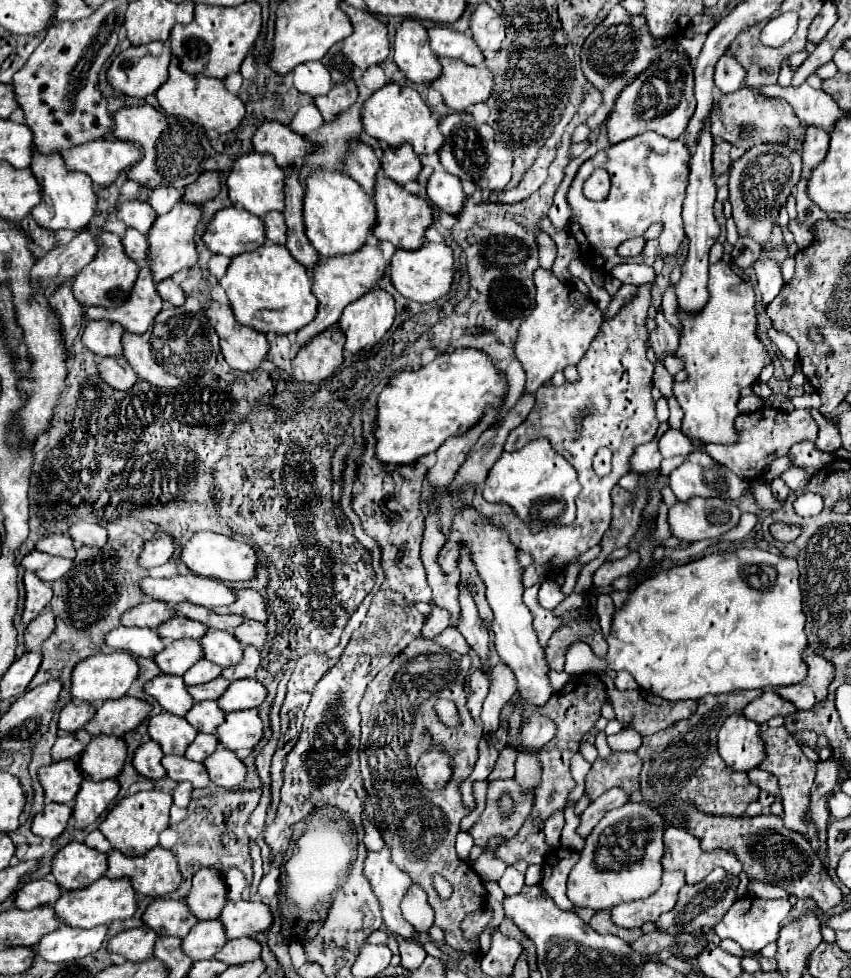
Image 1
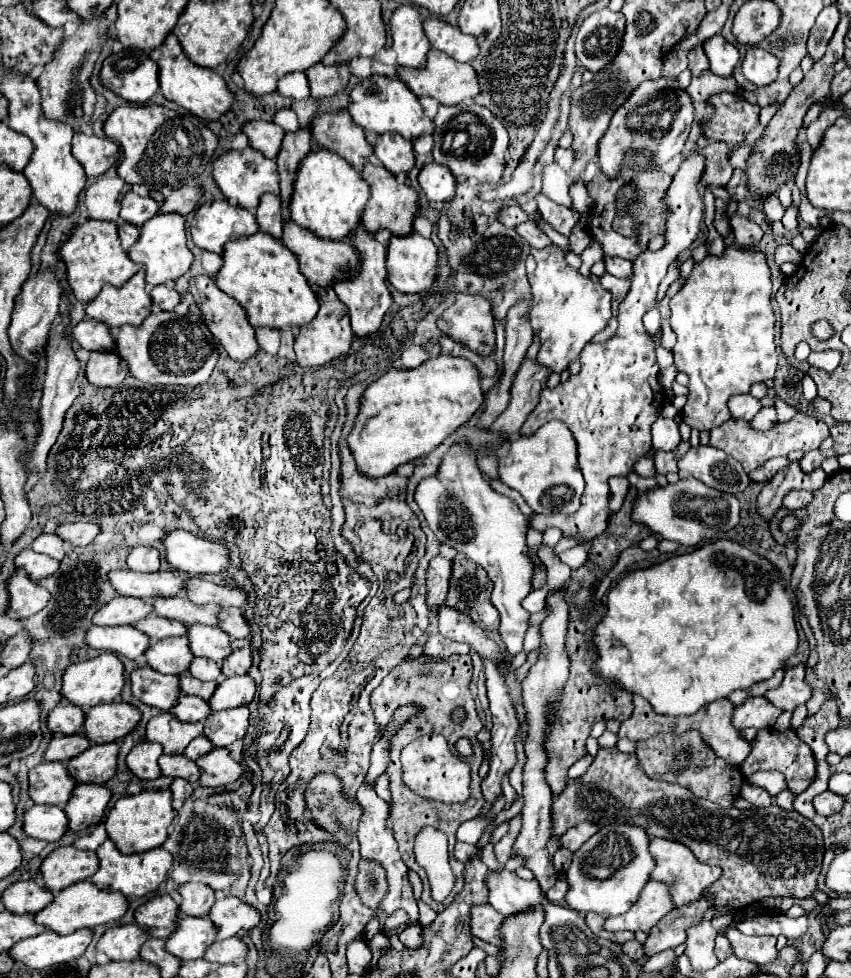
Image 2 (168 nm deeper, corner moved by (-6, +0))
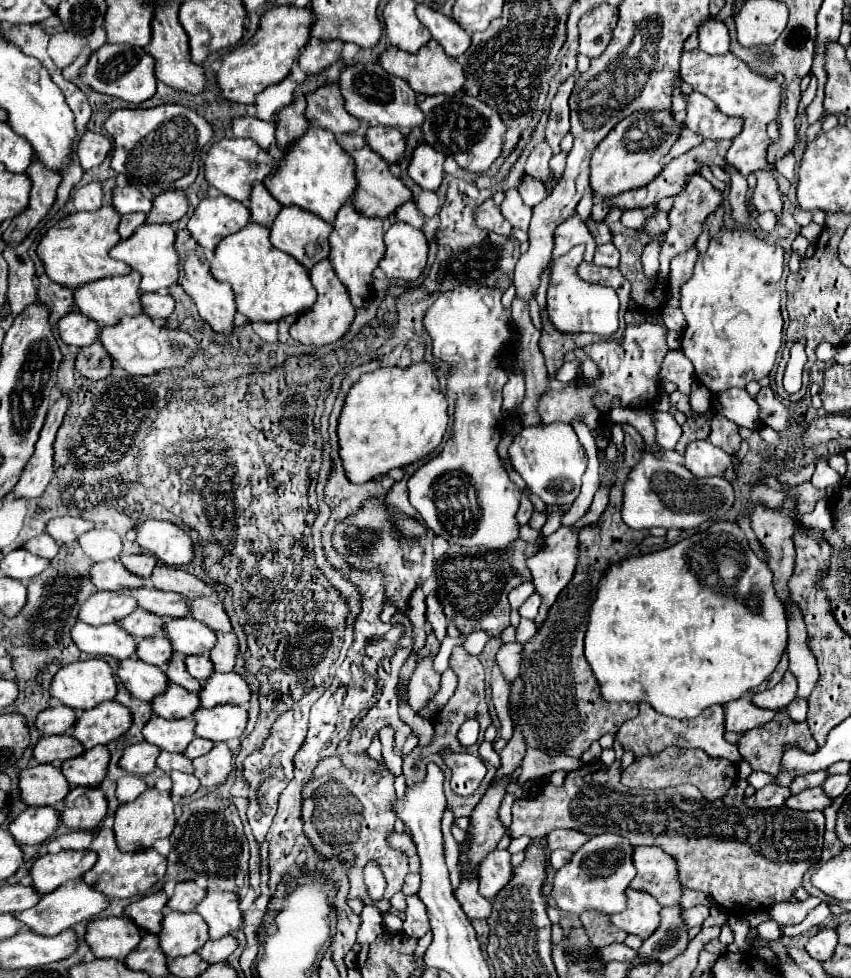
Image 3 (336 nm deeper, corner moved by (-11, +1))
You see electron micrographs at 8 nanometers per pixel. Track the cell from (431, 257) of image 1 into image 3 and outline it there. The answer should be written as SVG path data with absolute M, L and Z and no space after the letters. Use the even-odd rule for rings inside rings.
M394 223L384 235L386 255L380 261L380 269L388 279L416 281L426 269L428 241L422 231L408 223Z

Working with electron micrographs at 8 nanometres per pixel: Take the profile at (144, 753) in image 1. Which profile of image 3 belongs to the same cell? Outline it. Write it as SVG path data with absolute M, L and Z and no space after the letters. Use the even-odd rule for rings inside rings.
M142 741L142 743L126 747L120 759L120 767L132 775L148 775L156 769L158 755L160 755L158 747L154 747L148 741Z

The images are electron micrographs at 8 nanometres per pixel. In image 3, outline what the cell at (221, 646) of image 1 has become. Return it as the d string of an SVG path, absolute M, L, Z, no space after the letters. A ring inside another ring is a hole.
M190 617L166 621L164 631L172 643L172 649L184 655L210 653L216 643L216 633L210 631L210 627L206 627L204 623L198 623Z

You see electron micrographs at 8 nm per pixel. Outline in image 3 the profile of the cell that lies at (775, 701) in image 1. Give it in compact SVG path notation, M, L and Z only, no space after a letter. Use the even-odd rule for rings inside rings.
M740 697L734 703L726 703L724 713L726 713L726 731L742 731L742 733L766 725L776 715L776 711L756 707L750 697Z

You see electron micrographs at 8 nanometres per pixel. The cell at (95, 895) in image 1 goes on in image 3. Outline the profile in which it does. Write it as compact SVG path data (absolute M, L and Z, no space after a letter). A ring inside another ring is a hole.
M76 879L76 881L66 881L62 887L58 887L52 893L46 893L38 905L34 905L32 909L26 909L22 913L18 913L18 919L34 933L40 935L58 935L66 929L70 929L76 923L82 921L92 921L94 917L98 917L106 907L110 905L110 899L106 899L102 893L94 891L84 879Z

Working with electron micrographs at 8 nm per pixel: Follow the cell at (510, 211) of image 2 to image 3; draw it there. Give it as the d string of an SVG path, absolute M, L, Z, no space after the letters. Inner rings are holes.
M486 201L482 207L478 207L478 211L474 213L476 215L476 223L478 227L482 229L488 229L488 231L494 231L498 235L510 235L512 231L512 225L508 223L508 219L500 213L500 209L490 201Z

